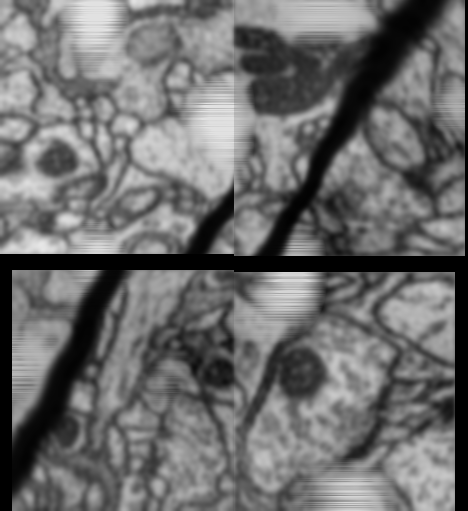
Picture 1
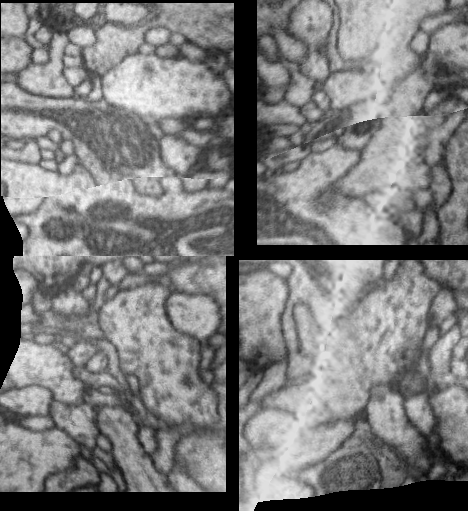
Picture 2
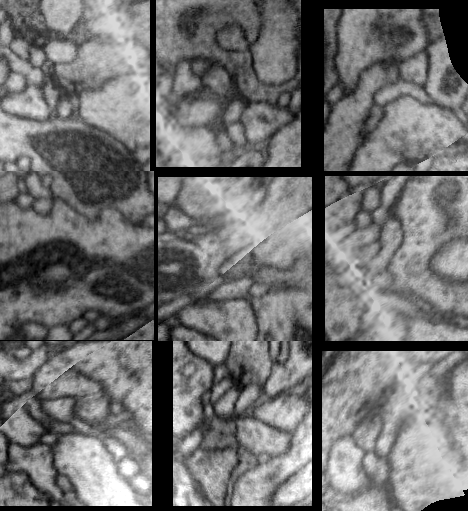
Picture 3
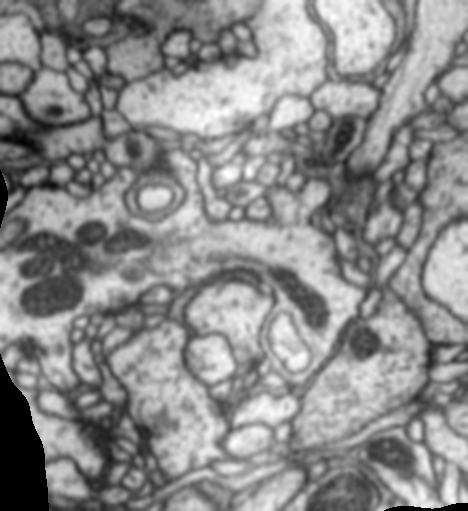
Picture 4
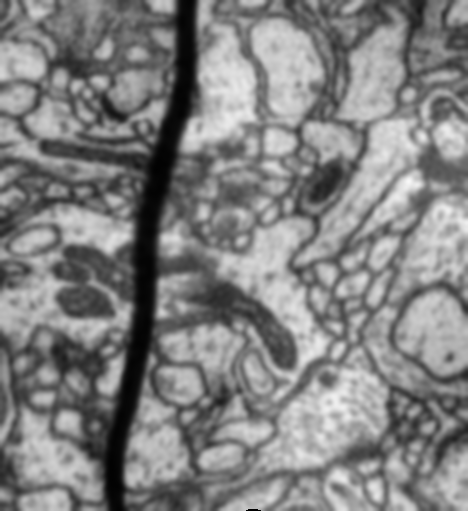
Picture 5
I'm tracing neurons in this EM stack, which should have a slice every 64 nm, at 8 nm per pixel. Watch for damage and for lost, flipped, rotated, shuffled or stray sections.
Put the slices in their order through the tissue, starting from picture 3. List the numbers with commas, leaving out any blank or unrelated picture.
3, 2, 5, 4, 1

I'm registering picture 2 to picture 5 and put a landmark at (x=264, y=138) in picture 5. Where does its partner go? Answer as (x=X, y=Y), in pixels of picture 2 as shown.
(x=288, y=89)

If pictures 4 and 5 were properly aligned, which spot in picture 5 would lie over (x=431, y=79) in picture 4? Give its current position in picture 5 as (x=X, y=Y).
(x=418, y=125)

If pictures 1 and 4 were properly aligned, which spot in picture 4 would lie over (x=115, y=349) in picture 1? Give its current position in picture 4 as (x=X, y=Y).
(x=416, y=46)

